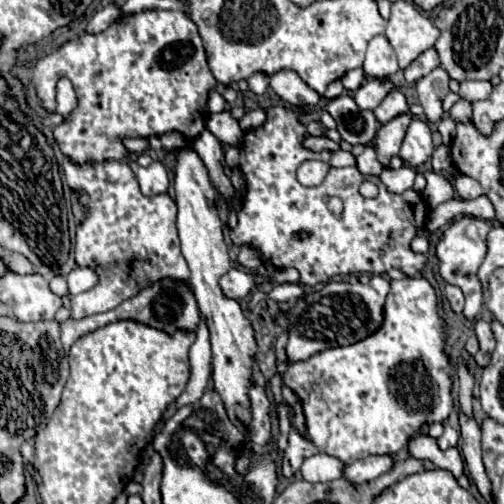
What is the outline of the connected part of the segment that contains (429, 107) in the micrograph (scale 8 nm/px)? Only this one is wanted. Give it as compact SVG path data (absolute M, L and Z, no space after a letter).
M436 67L428 75L418 79L416 91L418 91L418 99L420 99L420 105L424 107L428 121L440 121L444 117L442 99L450 91L448 81L450 81L450 77L442 67Z

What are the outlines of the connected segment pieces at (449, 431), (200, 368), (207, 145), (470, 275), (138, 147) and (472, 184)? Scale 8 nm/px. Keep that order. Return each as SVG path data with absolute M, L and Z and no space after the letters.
M446 423L446 425L444 425L444 433L442 433L442 437L438 439L438 447L440 447L442 451L446 451L446 449L450 449L450 447L456 447L456 445L458 445L458 437L460 437L460 433Z
M202 319L198 325L198 333L196 333L196 341L190 347L190 381L184 389L184 393L166 409L164 419L170 419L182 405L194 403L196 399L200 399L200 395L206 391L206 383L210 377L210 341L208 341L208 329L206 329L206 321Z
M204 129L194 141L192 147L196 149L196 153L202 157L204 165L208 167L208 173L212 175L212 183L216 183L218 193L228 201L228 195L232 195L232 183L230 179L224 175L222 169L222 159L224 159L224 151L222 145L218 141L218 137L214 133L210 133L208 129Z
M462 217L458 221L454 221L450 227L446 227L440 243L436 245L436 253L440 259L440 275L452 283L458 285L464 291L466 297L466 307L464 307L464 315L468 319L476 319L480 309L482 309L482 283L478 279L478 269L486 257L486 235L492 229L490 223L486 223L484 219L474 219L474 217Z
M122 137L122 145L132 155L140 155L140 153L144 153L148 149L148 143L144 139L128 139L128 137Z
M458 175L458 177L454 179L454 189L458 191L458 195L460 195L462 199L476 199L476 197L482 195L480 183L478 183L476 179L468 177L468 175Z

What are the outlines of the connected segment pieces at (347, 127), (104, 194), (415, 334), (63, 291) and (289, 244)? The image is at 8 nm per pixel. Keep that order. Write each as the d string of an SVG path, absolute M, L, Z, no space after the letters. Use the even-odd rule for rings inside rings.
M340 95L336 99L330 99L322 111L330 113L336 121L336 129L342 135L344 141L352 145L372 145L374 135L378 131L378 119L372 111L360 109L356 101L350 95Z
M72 159L64 161L64 173L66 181L72 189L80 189L82 203L88 209L86 221L78 227L76 233L76 263L78 265L92 265L98 273L98 284L90 291L84 291L80 295L72 297L72 319L82 319L96 313L106 313L110 309L116 309L124 299L136 295L136 291L148 283L154 283L162 277L172 277L188 283L188 265L184 261L184 255L180 253L180 239L176 231L176 203L174 199L164 193L152 197L144 197L140 193L138 181L130 167L124 161L84 161L76 163ZM130 237L144 237L144 259L132 259L134 251L130 249Z
M426 279L392 281L384 303L382 325L366 339L314 353L306 361L290 361L284 371L284 383L302 401L306 417L306 437L320 453L338 457L346 465L368 455L398 453L418 433L432 423L448 421L454 409L452 401L452 363L446 351L446 321L438 313L434 287Z
M56 273L56 275L50 279L50 289L52 289L52 293L56 293L58 297L64 297L64 295L68 295L66 277L64 277L64 275L60 275L60 273Z
M270 107L266 109L266 121L260 127L246 131L240 143L240 171L246 181L246 195L238 211L238 225L230 229L232 243L234 245L246 243L254 247L260 253L262 263L266 267L272 269L296 267L302 285L314 286L324 283L324 275L326 277L348 275L348 273L380 275L386 273L388 269L402 269L408 277L416 277L428 261L428 253L414 253L410 249L412 239L416 237L418 229L426 225L426 217L428 217L428 205L424 203L422 195L416 193L414 189L408 189L402 195L394 195L382 185L380 177L362 175L358 167L330 167L328 175L318 187L304 187L296 179L298 167L308 159L322 159L324 163L328 163L332 151L316 153L302 145L304 139L308 137L308 129L300 121L302 115L304 111L298 107ZM364 179L370 179L372 183L378 185L380 193L376 199L358 199L358 183ZM330 197L342 199L344 203L342 213L332 213L328 209ZM296 233L306 233L306 237L298 239Z

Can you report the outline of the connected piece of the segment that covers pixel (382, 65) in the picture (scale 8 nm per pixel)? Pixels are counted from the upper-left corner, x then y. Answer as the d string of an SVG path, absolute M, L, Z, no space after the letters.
M376 35L368 43L368 51L366 51L362 69L368 77L378 77L378 79L386 79L398 71L396 53L384 35Z

